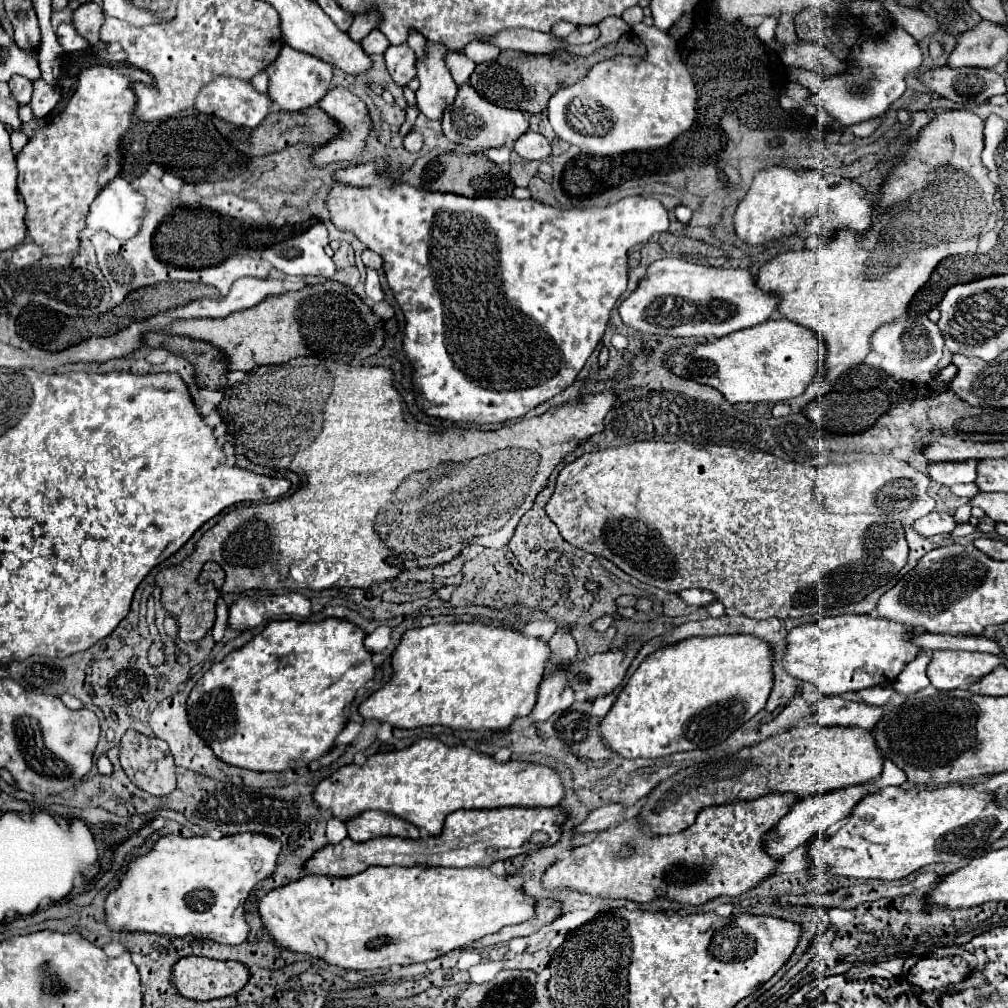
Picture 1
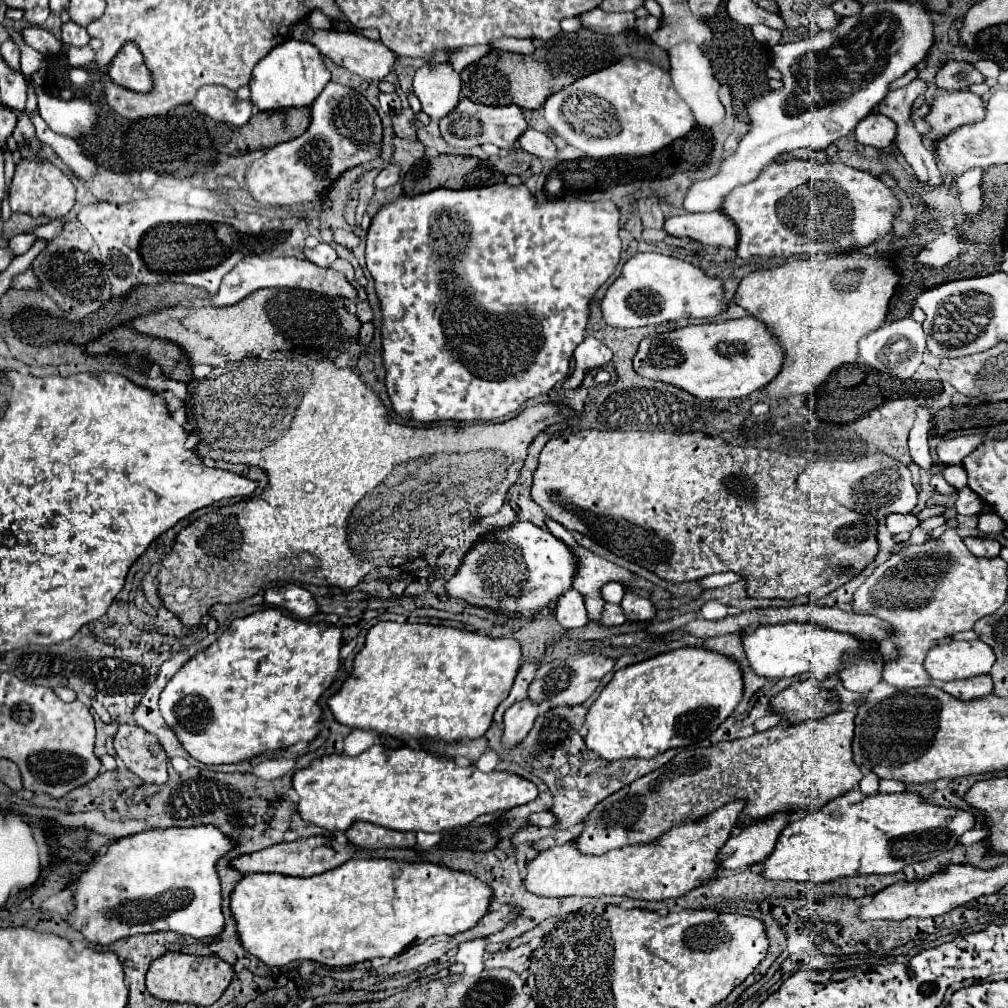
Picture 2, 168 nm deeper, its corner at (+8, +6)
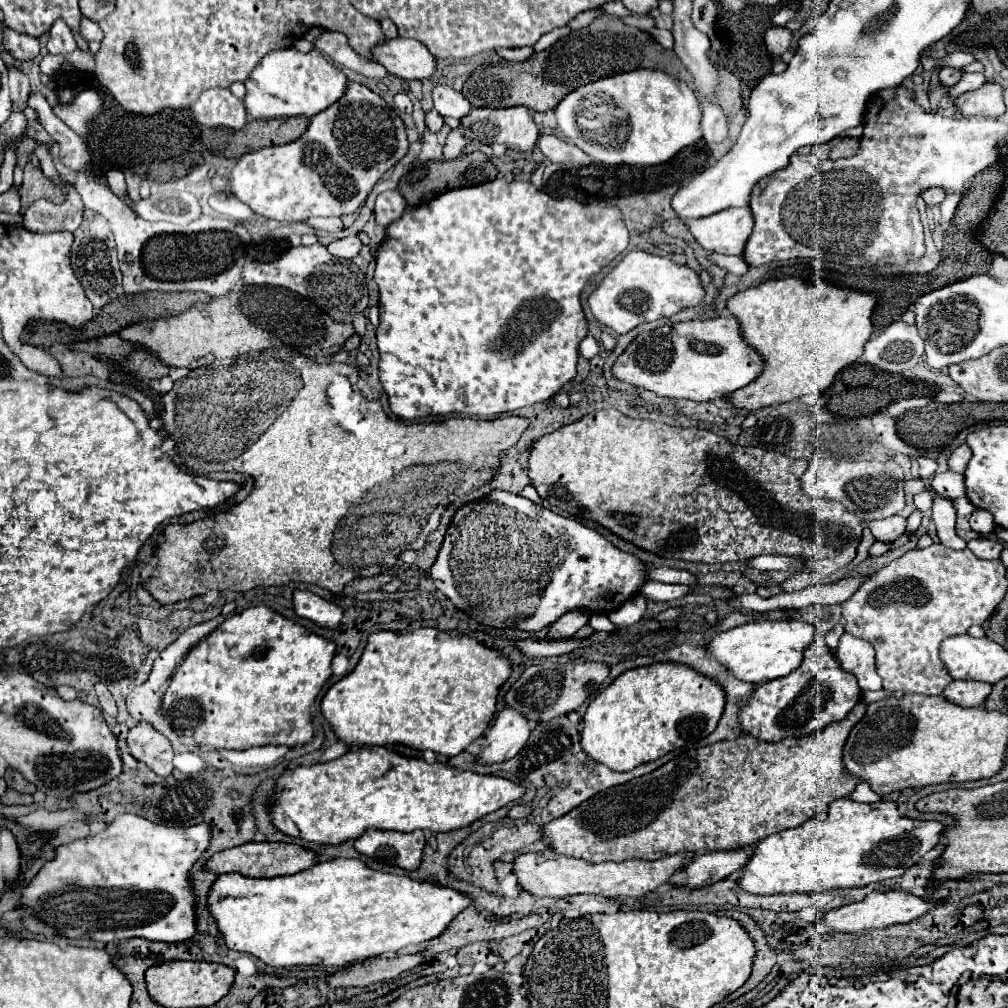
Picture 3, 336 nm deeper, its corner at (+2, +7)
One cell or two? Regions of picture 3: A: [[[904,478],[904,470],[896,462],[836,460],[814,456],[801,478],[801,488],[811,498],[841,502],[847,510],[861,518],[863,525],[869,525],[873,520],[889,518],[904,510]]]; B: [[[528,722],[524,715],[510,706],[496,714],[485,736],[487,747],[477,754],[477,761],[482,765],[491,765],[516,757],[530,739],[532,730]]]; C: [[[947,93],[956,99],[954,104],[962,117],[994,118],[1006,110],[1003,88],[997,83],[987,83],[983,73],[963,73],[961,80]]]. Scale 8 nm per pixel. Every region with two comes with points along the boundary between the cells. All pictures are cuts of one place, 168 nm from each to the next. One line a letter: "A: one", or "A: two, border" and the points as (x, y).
A: one
B: one
C: two, border (986, 83), (980, 87), (964, 91), (954, 98)

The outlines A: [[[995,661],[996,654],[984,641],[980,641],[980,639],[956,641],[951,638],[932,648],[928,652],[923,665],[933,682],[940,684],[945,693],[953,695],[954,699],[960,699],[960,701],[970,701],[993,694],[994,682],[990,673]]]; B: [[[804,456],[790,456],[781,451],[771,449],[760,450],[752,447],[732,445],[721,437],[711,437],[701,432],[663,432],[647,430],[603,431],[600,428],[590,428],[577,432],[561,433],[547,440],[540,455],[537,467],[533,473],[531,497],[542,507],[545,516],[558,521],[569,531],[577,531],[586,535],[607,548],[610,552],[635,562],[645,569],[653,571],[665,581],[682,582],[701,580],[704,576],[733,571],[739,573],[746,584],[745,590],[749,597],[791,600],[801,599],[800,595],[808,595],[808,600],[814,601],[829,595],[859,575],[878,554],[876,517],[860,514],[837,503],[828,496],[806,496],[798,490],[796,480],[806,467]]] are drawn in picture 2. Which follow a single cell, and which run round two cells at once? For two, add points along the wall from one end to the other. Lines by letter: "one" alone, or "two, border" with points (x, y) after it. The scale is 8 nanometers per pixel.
A: two, border (989, 675), (980, 674), (977, 677), (949, 680), (940, 684)
B: one

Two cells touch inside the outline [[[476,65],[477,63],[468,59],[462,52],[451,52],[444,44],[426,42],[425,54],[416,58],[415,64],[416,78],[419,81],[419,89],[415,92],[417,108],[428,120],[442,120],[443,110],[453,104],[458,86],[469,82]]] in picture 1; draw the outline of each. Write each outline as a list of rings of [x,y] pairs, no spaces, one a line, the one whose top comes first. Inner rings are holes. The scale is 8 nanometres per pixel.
[[[426,42],[425,54],[416,58],[416,78],[419,81],[419,89],[415,92],[417,105],[421,113],[426,115],[428,120],[442,120],[442,113],[445,108],[453,104],[458,92],[458,85],[453,81],[452,74],[446,64],[446,56],[451,53],[444,44]]]
[[[451,52],[446,56],[446,64],[448,70],[452,74],[453,81],[456,85],[461,86],[464,83],[469,82],[470,76],[477,63],[474,63],[471,59],[468,59],[462,52]]]

